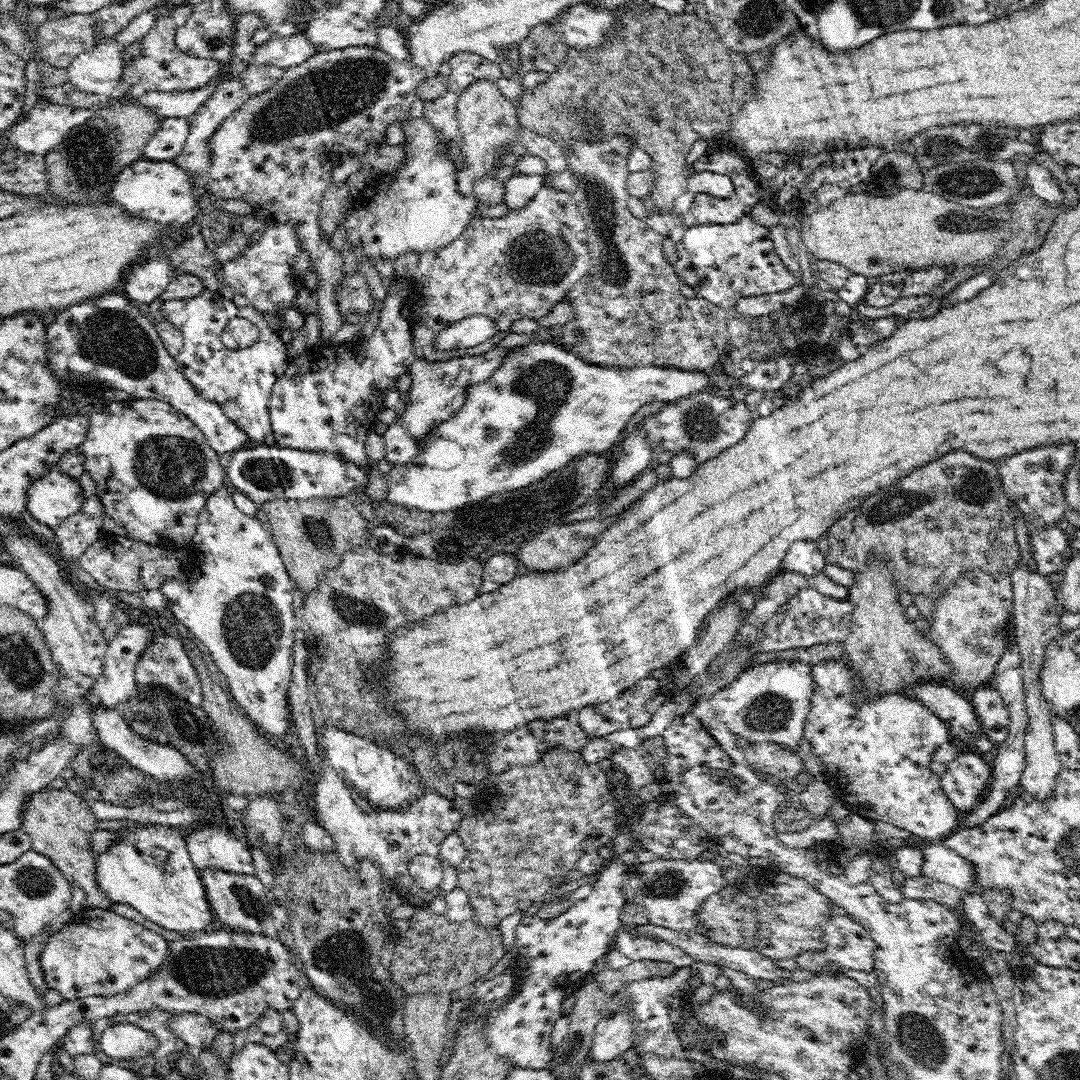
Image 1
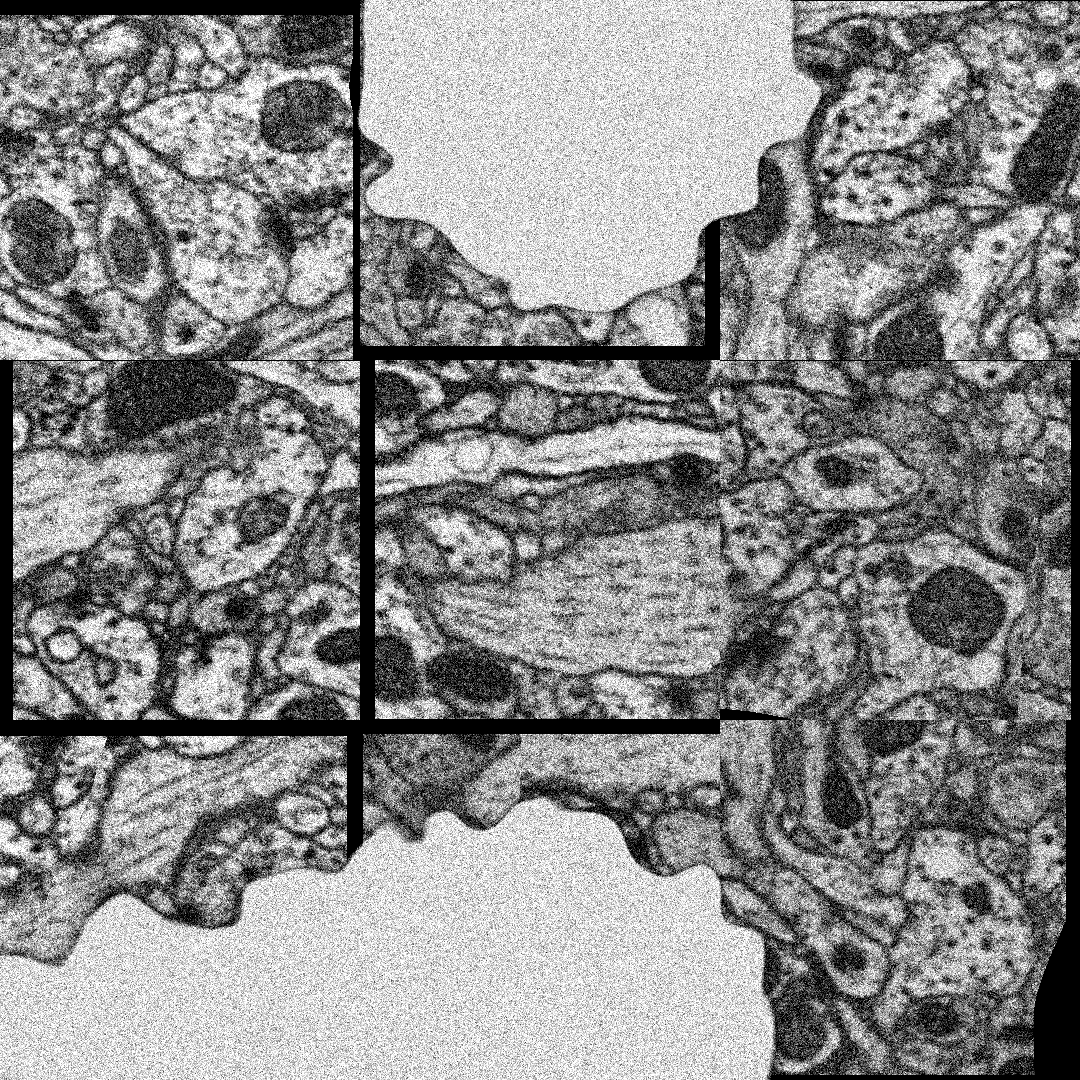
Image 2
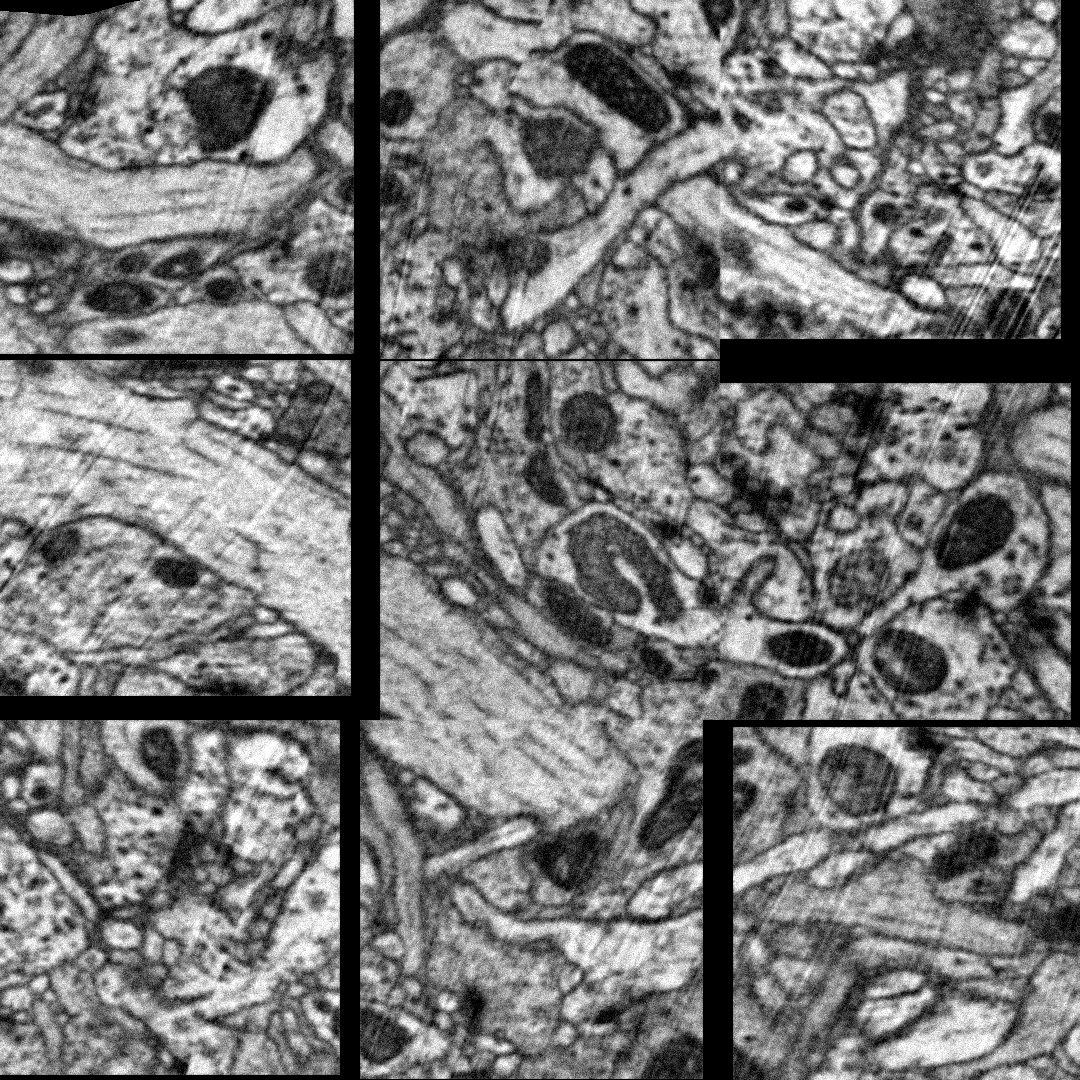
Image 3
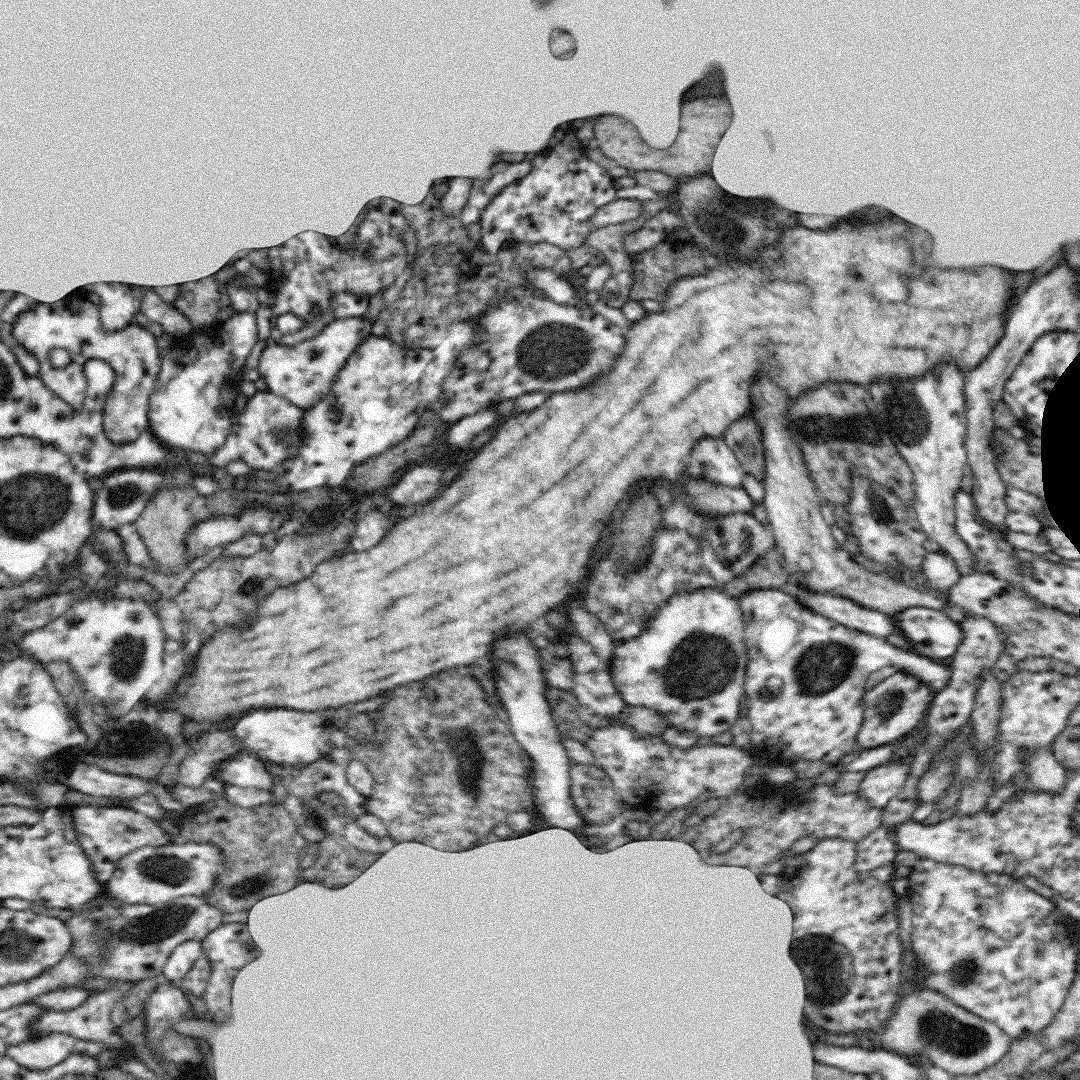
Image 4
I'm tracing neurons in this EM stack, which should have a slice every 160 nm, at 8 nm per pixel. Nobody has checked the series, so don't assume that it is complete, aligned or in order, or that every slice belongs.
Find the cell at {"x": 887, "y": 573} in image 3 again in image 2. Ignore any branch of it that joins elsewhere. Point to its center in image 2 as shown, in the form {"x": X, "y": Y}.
{"x": 106, "y": 634}

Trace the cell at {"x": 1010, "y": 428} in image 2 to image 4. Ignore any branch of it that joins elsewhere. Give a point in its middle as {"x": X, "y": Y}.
{"x": 309, "y": 783}

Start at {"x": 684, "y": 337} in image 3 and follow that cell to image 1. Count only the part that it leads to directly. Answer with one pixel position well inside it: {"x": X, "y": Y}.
{"x": 487, "y": 118}

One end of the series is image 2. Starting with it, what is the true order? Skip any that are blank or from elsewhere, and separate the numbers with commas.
2, 4, 1, 3

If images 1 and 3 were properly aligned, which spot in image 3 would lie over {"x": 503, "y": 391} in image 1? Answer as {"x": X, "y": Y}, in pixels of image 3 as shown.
{"x": 621, "y": 537}

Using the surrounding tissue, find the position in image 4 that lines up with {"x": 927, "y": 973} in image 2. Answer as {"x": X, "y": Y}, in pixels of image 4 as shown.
{"x": 1007, "y": 632}

